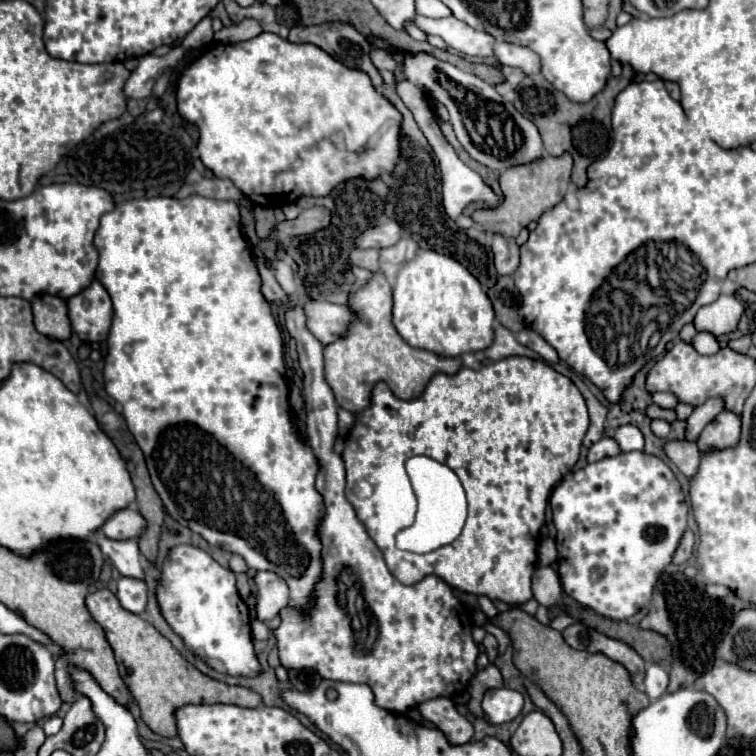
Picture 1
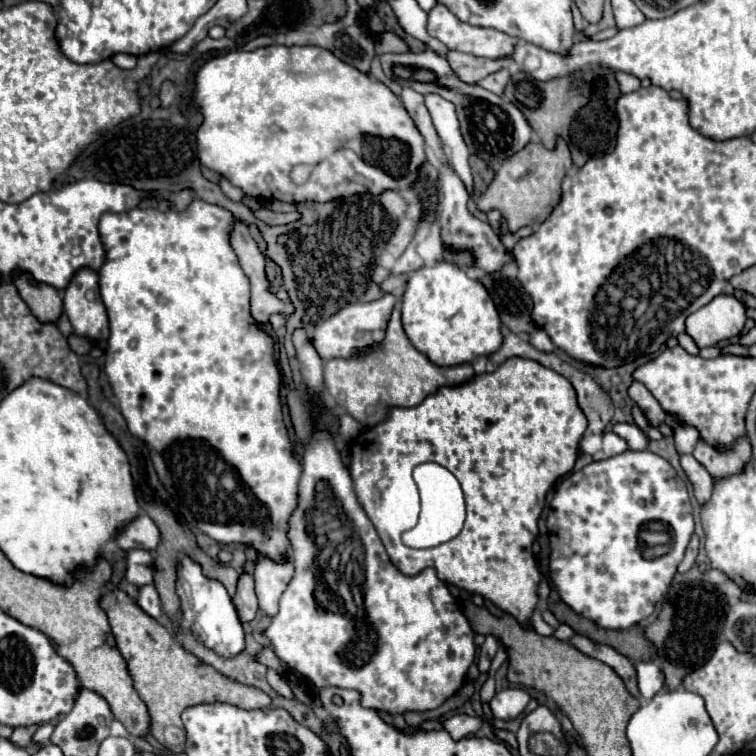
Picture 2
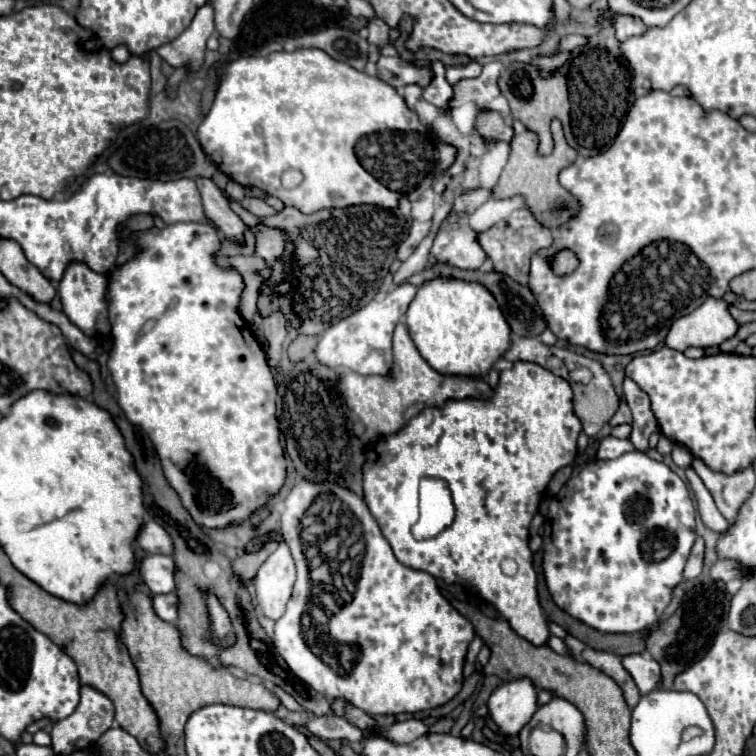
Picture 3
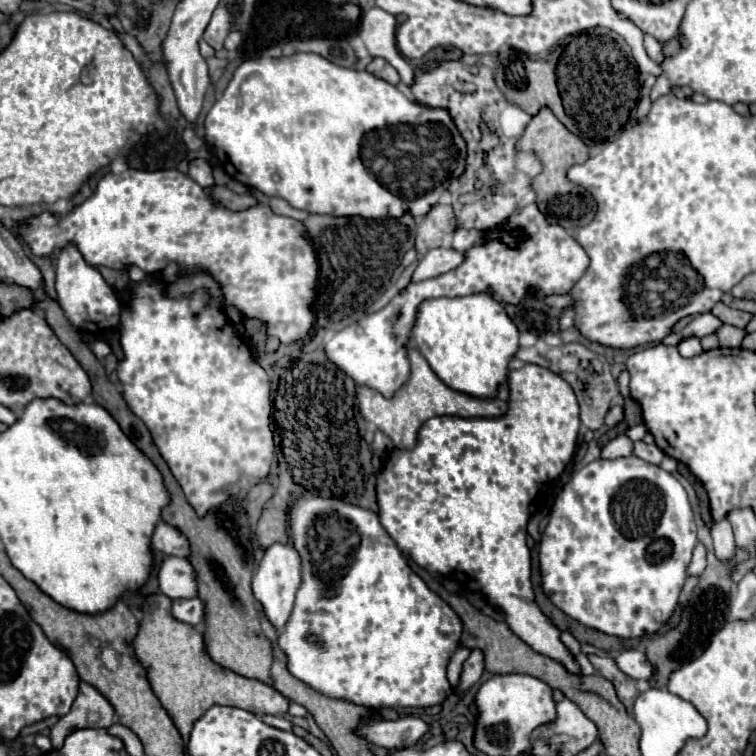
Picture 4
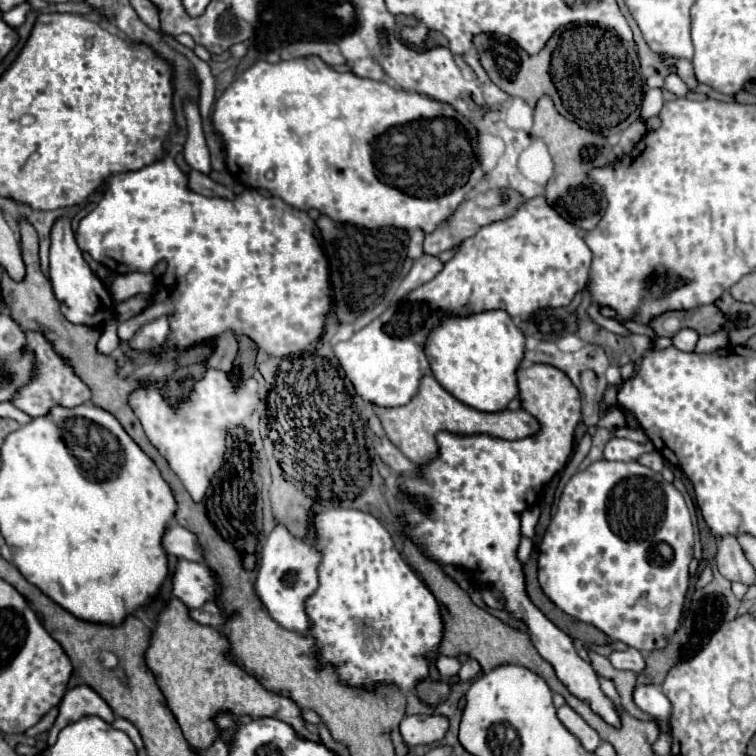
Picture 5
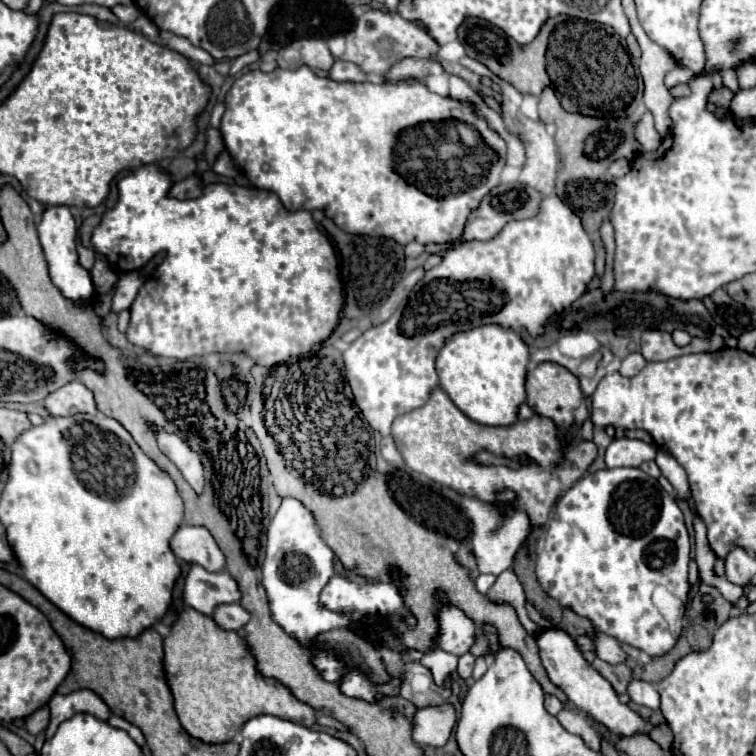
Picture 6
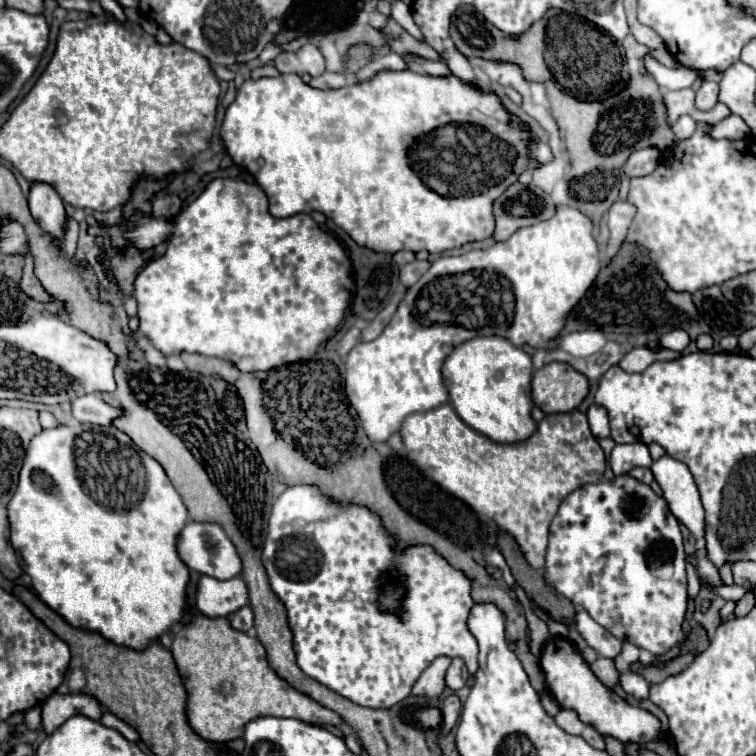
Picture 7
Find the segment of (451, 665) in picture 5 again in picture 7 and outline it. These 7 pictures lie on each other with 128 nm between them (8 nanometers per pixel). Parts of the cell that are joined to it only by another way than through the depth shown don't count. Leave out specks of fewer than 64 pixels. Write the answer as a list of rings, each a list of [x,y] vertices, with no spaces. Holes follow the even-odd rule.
[[[438,656],[418,678],[418,682],[414,684],[414,694],[442,694],[442,690],[446,688],[444,682],[444,674],[450,666],[452,658],[448,656]]]

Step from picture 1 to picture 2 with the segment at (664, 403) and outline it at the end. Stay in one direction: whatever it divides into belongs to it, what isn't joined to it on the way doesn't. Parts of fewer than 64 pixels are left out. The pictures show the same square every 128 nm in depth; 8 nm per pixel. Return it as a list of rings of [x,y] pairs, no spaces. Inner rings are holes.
[[[634,382],[634,384],[630,386],[628,394],[630,394],[630,398],[632,398],[632,400],[634,400],[642,410],[644,410],[644,414],[646,414],[646,418],[650,420],[652,426],[658,426],[660,422],[666,420],[668,414],[664,412],[664,408],[660,408],[658,400],[648,392],[648,388],[646,388],[644,384]]]

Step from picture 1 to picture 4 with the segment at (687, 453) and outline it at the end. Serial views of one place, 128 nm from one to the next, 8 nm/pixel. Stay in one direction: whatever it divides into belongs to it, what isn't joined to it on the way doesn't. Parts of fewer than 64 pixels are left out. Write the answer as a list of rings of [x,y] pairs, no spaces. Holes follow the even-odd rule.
[[[720,520],[720,522],[712,522],[712,538],[714,538],[714,550],[716,556],[720,560],[730,560],[734,556],[734,534],[732,534],[732,526],[728,524],[728,520]]]

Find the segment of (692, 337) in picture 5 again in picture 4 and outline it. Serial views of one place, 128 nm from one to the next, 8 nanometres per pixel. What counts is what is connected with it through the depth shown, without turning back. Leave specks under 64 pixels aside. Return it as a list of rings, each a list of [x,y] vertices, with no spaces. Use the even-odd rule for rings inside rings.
[[[688,338],[688,340],[684,340],[684,342],[678,346],[678,352],[680,352],[684,358],[692,358],[692,356],[702,354],[704,350],[702,350],[698,338]]]

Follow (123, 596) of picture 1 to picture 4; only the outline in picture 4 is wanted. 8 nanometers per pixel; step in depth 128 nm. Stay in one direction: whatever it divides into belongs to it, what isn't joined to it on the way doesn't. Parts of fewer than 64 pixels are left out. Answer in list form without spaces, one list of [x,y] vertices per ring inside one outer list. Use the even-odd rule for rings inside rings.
[[[184,598],[172,600],[172,616],[180,622],[198,626],[204,622],[204,606],[198,598]]]

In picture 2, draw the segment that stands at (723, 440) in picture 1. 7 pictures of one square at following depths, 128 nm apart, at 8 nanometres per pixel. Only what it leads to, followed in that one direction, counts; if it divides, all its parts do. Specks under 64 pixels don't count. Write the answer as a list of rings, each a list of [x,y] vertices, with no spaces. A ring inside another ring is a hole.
[[[738,438],[730,448],[718,450],[716,446],[708,444],[706,440],[698,440],[694,448],[694,458],[704,464],[704,468],[710,472],[710,476],[730,476],[744,468],[744,464],[750,460],[750,442],[746,438]]]

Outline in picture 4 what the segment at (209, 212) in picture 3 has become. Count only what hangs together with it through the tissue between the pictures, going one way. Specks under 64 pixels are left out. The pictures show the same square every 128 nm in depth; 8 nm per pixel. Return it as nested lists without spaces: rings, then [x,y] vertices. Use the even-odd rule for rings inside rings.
[[[194,160],[192,164],[190,164],[190,178],[198,184],[198,186],[202,186],[202,188],[212,188],[214,186],[214,178],[212,178],[212,170],[210,170],[210,166],[204,162],[204,160]]]

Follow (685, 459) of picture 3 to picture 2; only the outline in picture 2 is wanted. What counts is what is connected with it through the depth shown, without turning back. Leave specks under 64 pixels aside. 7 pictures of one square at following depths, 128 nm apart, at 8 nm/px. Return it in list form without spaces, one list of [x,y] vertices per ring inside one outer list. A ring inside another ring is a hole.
[[[680,424],[674,430],[674,442],[676,442],[676,450],[680,454],[690,454],[698,440],[700,440],[700,432],[698,432],[698,428],[692,428],[690,424]]]

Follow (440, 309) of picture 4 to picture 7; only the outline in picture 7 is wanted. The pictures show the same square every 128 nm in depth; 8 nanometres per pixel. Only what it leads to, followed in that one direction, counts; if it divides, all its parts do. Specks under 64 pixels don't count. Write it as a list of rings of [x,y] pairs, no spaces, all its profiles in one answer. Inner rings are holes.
[[[476,336],[466,340],[452,350],[442,366],[442,378],[458,416],[470,428],[496,442],[524,440],[536,430],[536,422],[530,416],[532,372],[530,354],[502,336]]]

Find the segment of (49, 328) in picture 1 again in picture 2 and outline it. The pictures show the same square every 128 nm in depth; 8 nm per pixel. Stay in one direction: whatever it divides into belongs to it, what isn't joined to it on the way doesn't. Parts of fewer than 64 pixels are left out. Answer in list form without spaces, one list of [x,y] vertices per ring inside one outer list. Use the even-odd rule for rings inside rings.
[[[22,274],[14,276],[14,286],[18,288],[24,302],[32,308],[32,314],[40,322],[58,322],[62,316],[62,298],[56,288],[46,284],[36,284],[32,276]]]

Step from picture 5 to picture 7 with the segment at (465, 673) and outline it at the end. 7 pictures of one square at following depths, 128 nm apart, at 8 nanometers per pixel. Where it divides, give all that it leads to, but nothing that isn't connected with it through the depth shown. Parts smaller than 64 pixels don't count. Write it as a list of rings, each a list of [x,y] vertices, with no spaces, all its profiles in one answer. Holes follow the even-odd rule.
[[[454,658],[452,664],[450,664],[450,668],[448,668],[448,672],[446,672],[446,686],[452,688],[452,690],[460,690],[466,684],[468,676],[470,674],[468,674],[468,668],[466,668],[464,660]]]

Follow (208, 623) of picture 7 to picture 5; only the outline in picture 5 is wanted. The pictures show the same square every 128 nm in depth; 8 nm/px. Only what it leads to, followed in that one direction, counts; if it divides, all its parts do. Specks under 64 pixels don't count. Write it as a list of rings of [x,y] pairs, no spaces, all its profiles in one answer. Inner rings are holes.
[[[170,598],[166,608],[158,614],[156,628],[146,648],[146,664],[154,672],[156,682],[166,698],[168,708],[176,716],[186,742],[192,750],[210,748],[218,736],[214,716],[220,710],[236,712],[234,716],[252,716],[252,718],[276,718],[294,728],[296,734],[308,740],[320,740],[304,728],[300,708],[294,700],[268,692],[254,676],[244,672],[240,666],[228,660],[228,640],[226,636],[212,628],[194,622],[188,616],[188,608],[180,600]]]

